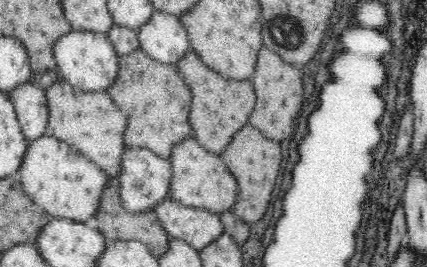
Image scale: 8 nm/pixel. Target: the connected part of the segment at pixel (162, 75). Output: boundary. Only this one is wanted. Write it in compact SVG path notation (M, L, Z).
M141 49L119 56L119 73L107 93L127 114L127 131L123 133L127 147L147 148L159 157L169 159L175 144L194 137L191 125L187 123L192 103L191 91L187 91L176 65L150 58Z

